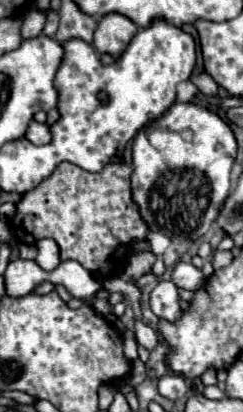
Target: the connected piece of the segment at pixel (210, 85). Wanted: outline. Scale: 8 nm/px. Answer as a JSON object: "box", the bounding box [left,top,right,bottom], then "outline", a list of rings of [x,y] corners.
{"box":[191,73,217,97],"outline":[[[197,73],[197,75],[193,75],[191,77],[191,81],[197,85],[197,89],[203,93],[203,95],[207,95],[207,97],[215,97],[217,95],[217,83],[207,75],[207,73]]]}

